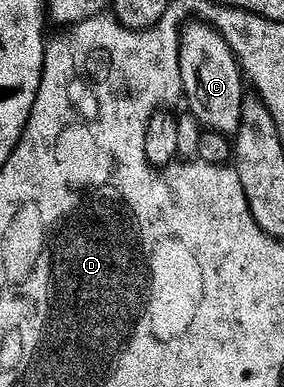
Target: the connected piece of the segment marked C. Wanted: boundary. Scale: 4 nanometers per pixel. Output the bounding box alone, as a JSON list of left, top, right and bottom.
[180,19,246,139]

